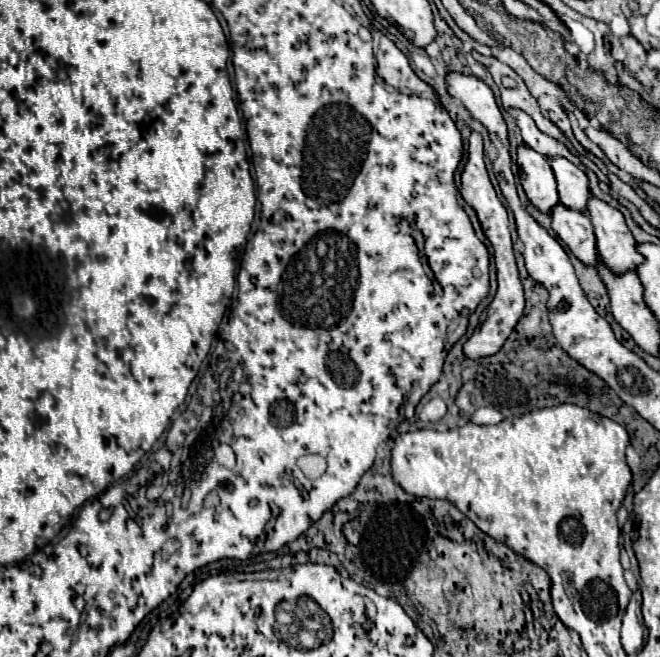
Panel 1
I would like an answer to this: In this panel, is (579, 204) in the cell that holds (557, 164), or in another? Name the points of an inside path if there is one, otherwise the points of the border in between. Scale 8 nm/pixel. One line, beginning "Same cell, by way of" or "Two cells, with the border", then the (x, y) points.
Same cell, by way of (573, 184)

